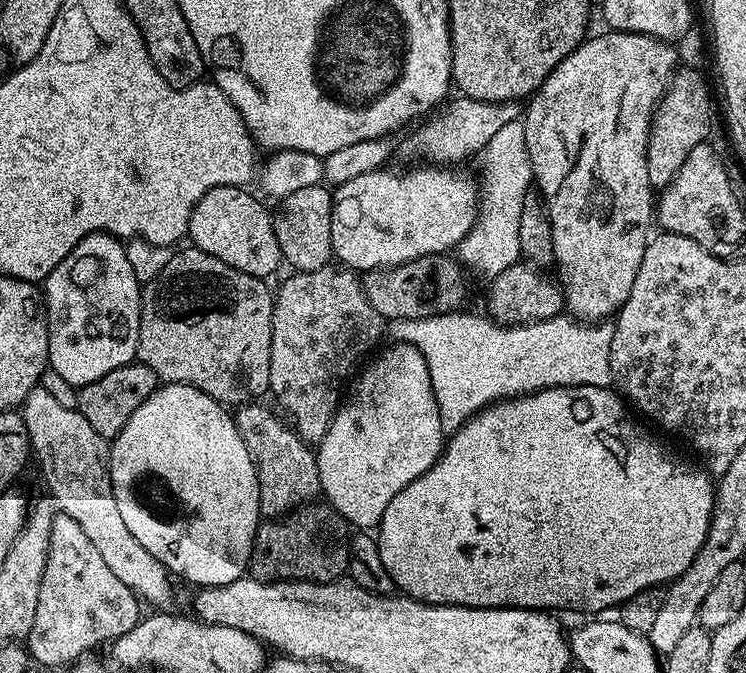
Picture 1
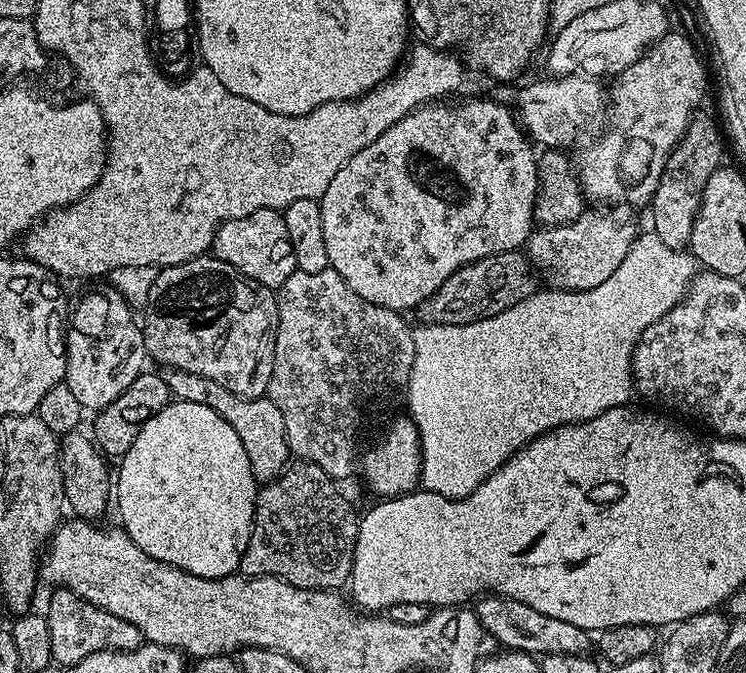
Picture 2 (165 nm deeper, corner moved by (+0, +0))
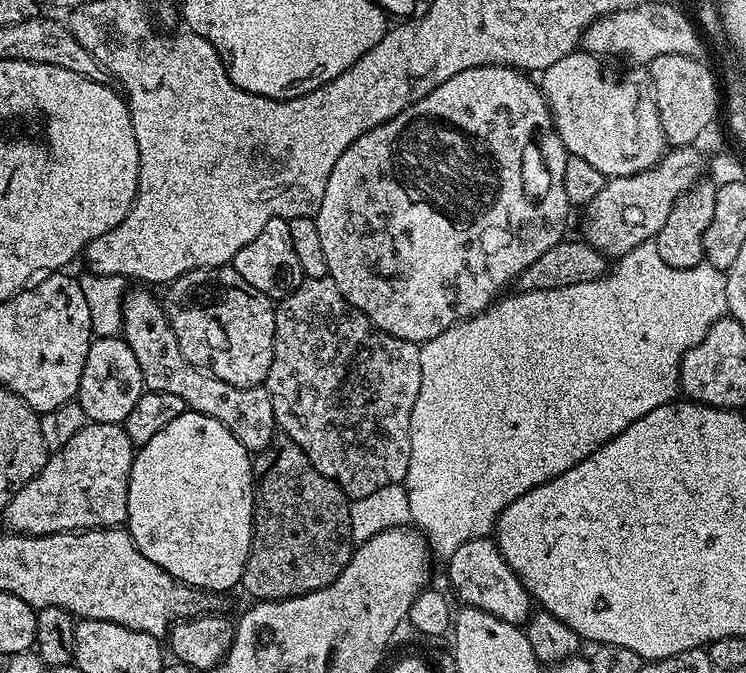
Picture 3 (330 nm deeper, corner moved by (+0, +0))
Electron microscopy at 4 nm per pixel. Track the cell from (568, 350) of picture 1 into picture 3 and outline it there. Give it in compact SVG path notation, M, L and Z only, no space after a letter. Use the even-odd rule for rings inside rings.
M647 240L642 246L619 257L611 271L599 280L578 282L574 286L559 287L558 290L520 290L517 293L517 296L508 296L505 300L497 299L491 308L477 316L469 316L467 320L459 320L454 326L450 326L450 330L438 334L438 338L430 338L420 345L422 386L418 390L418 402L414 402L414 410L410 414L410 466L402 486L408 491L411 519L417 520L415 523L423 529L430 541L431 551L436 551L441 558L452 556L454 550L462 546L462 542L491 537L497 516L506 506L510 506L510 502L570 470L575 464L594 454L594 450L622 434L626 426L650 414L650 410L673 403L681 391L682 358L695 344L701 344L704 335L727 313L724 311L728 308L730 285L725 273L710 263L705 262L693 268L675 268L662 262L656 241Z

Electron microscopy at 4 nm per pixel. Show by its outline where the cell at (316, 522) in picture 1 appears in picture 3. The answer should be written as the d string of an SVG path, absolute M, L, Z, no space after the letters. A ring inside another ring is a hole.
M277 435L276 439L270 442L268 448L262 449L261 452L255 453L254 456L254 507L252 509L252 545L248 561L244 567L244 578L242 588L245 588L250 595L256 596L257 601L267 602L270 600L289 600L295 596L305 596L311 592L322 590L330 586L346 570L354 551L354 541L352 539L352 523L350 522L350 500L345 496L335 482L330 478L323 476L317 468L306 458L306 454L291 438L286 435Z

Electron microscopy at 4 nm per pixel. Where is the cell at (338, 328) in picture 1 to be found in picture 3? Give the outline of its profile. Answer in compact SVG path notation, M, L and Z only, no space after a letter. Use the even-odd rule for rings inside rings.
M327 276L322 278L303 279L293 292L288 293L276 304L276 329L274 330L274 358L270 366L270 374L266 387L270 394L270 402L274 402L274 418L277 429L288 436L310 458L310 462L326 478L330 478L342 489L345 496L352 500L362 498L366 494L374 494L374 490L382 490L382 486L391 484L403 485L410 466L410 414L414 410L414 402L418 402L418 390L422 386L422 362L420 361L420 345L413 340L403 340L397 336L378 330L338 290L338 286Z

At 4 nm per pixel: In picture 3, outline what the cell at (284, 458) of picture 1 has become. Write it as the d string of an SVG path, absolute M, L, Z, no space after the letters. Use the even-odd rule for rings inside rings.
M133 291L127 297L124 304L122 335L124 341L134 350L134 358L138 358L138 370L142 370L142 382L145 389L149 392L175 394L178 398L182 398L185 409L201 412L212 416L218 422L222 422L222 426L226 426L226 430L230 430L230 434L234 434L234 438L238 438L238 442L242 442L242 446L250 454L268 448L270 442L276 439L278 429L274 418L274 402L270 402L267 387L239 388L238 386L230 386L230 382L222 382L211 372L193 366L182 354L182 350L178 346L178 338L174 338L172 323L168 320L168 315L164 313L163 303L157 297L155 300L148 292L135 292Z

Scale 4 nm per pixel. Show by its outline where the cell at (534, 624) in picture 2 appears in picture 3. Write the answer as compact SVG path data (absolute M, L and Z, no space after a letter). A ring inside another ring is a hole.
M485 538L482 540L467 540L462 542L462 546L458 546L454 550L454 554L447 557L448 564L448 580L452 583L454 591L460 595L460 604L469 608L477 608L486 614L494 614L494 618L502 618L502 622L510 622L517 626L524 626L529 623L530 617L534 611L534 601L528 595L526 586L518 578L518 574L514 574L514 570L500 556L500 548L496 545L495 539Z

